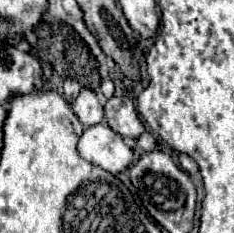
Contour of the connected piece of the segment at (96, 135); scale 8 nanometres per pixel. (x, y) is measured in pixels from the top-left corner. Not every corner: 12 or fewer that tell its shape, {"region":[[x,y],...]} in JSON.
{"region":[[107,123],[87,127],[83,159],[113,175],[133,161],[131,147]]}

